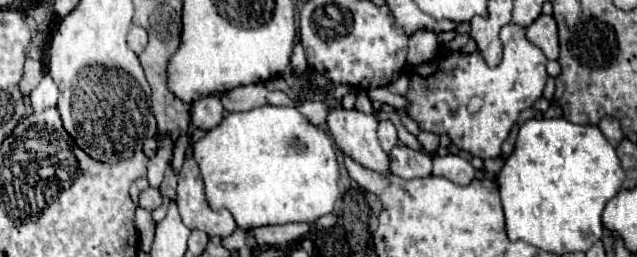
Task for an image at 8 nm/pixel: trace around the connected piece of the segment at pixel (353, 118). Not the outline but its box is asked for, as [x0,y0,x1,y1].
[327,107,389,173]

